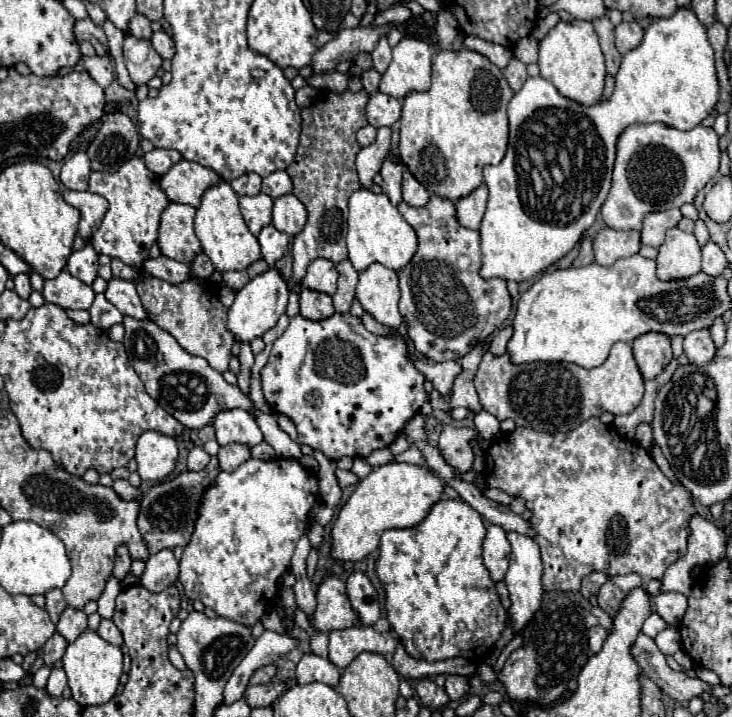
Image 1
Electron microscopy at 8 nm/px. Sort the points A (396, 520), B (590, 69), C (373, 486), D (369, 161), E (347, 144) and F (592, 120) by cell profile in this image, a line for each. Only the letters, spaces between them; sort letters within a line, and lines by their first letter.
A C
B
D
E
F

